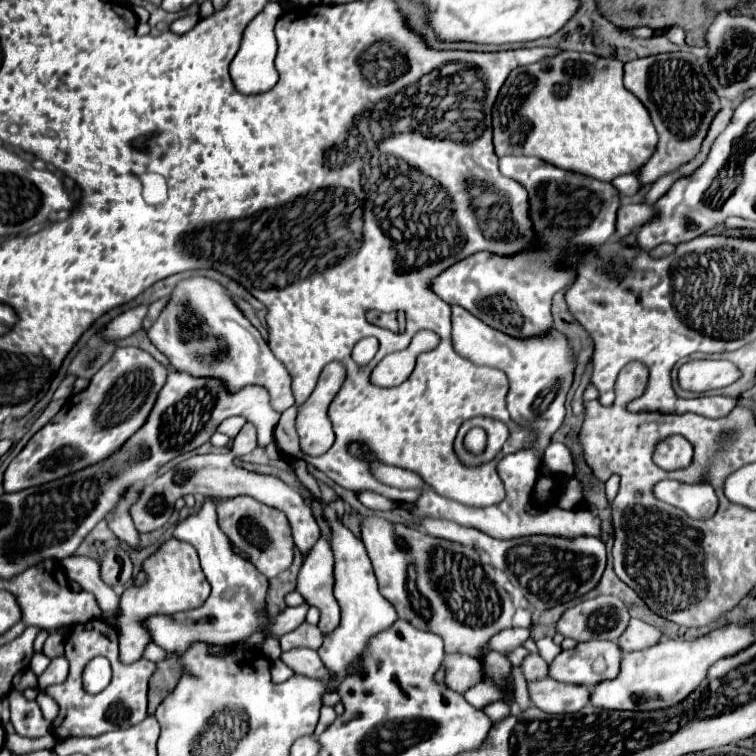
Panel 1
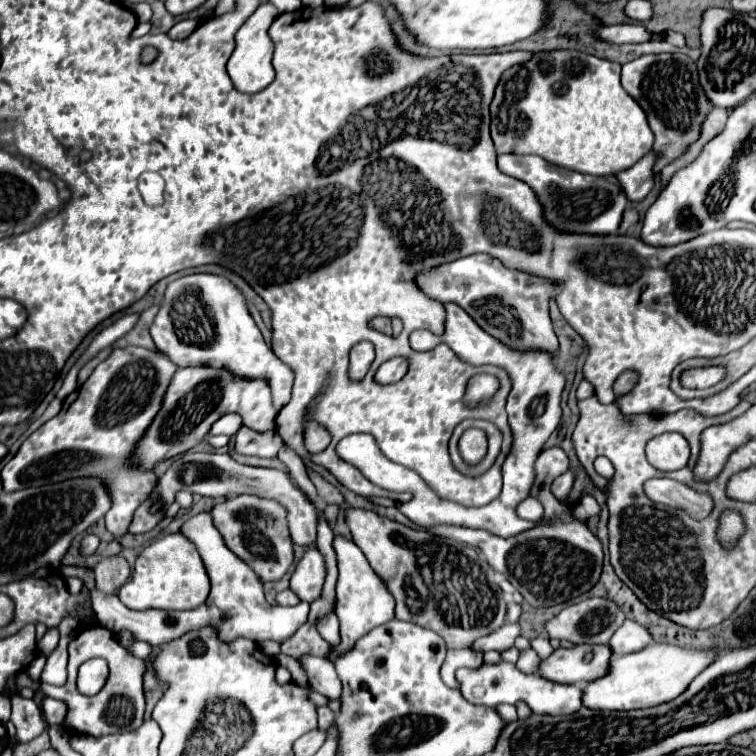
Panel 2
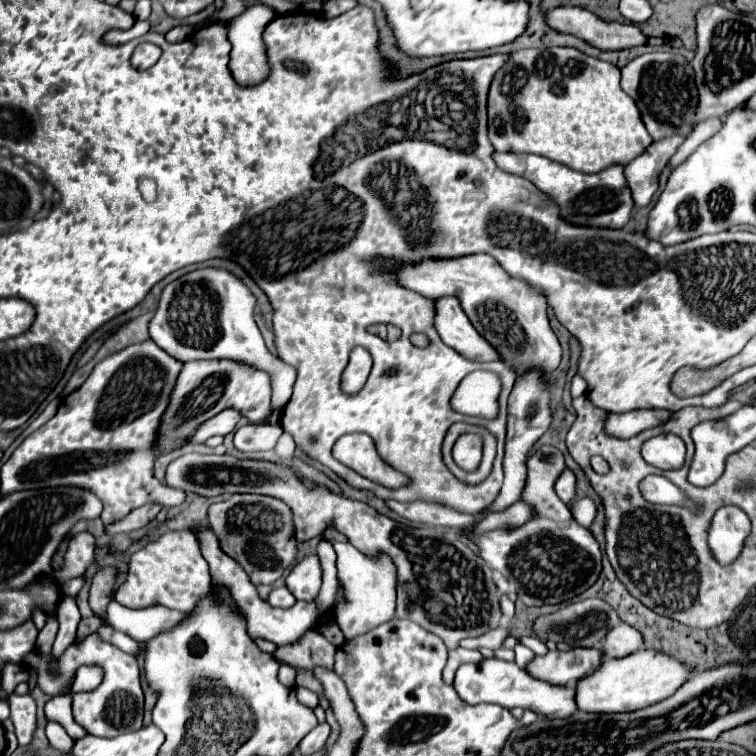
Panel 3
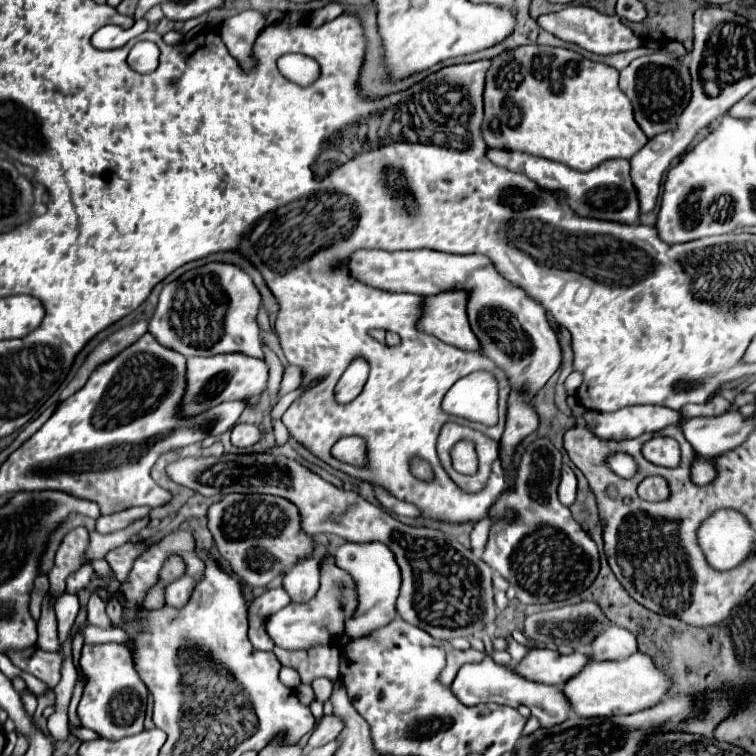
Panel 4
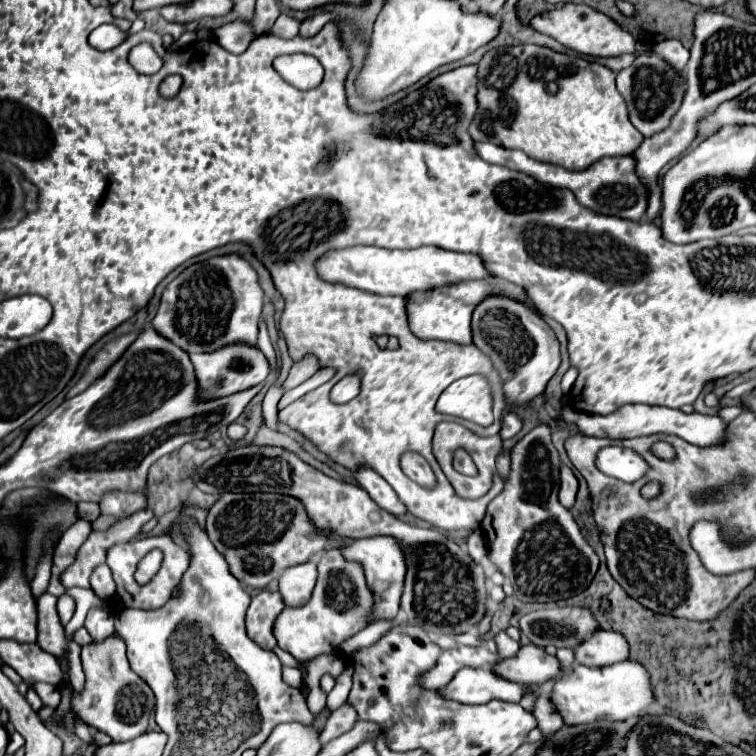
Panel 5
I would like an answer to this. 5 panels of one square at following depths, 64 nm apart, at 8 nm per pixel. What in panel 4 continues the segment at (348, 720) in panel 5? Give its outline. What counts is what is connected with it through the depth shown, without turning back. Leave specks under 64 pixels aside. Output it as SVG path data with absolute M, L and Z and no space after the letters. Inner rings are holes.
M336 714L324 716L320 726L316 728L316 732L310 736L308 748L318 748L318 746L324 746L324 744L336 740L342 730L344 730L344 720L340 716L336 716Z

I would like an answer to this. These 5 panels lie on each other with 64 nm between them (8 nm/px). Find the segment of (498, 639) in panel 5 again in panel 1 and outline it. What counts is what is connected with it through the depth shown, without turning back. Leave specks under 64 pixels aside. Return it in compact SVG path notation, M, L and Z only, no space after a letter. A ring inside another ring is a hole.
M528 654L528 656L522 660L520 668L522 668L522 674L524 674L526 680L538 680L538 678L546 678L546 676L548 676L548 674L546 674L548 664L546 664L538 654Z

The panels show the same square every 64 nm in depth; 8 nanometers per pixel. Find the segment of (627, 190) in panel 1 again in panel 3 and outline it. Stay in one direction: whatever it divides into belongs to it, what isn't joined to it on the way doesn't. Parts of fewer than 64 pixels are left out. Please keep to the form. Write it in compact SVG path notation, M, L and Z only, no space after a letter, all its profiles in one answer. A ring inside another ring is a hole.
M668 136L664 140L654 140L644 154L636 156L632 160L624 174L628 180L628 186L632 188L632 198L636 202L636 208L644 208L650 204L654 192L658 190L658 180L662 170L666 168L668 160L676 154L680 144L686 140L686 136Z

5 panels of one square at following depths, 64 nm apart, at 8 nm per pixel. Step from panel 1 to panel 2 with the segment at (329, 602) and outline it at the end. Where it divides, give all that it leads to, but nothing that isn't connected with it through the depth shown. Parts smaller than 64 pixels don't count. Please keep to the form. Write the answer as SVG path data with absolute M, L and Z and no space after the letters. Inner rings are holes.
M314 548L308 550L302 560L296 564L296 570L290 578L290 590L306 602L314 602L320 596L322 584L324 584L324 558ZM334 611L321 618L316 627L322 638L330 645L337 645L340 642L339 620Z

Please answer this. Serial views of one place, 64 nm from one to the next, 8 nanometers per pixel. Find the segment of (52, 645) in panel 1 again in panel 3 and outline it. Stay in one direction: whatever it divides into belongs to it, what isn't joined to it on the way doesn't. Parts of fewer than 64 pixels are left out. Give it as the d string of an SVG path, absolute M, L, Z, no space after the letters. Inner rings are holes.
M46 616L46 624L40 630L38 640L36 640L36 650L42 652L42 654L50 654L54 638L56 638L56 632L58 632L58 620L56 620L56 616Z

